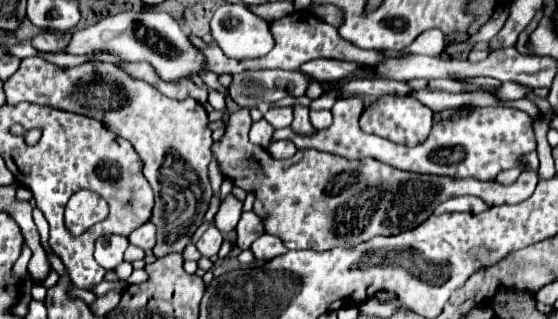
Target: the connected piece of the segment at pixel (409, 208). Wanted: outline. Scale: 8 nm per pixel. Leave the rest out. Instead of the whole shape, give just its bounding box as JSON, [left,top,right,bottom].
[211,109,539,251]

